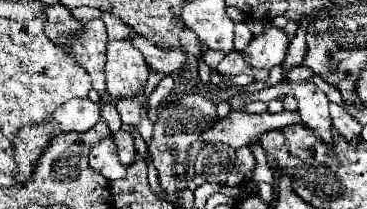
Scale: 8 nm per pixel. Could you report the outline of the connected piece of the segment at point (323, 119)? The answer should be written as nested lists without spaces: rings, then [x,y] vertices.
[[[282,81],[274,86],[255,93],[235,94],[232,88],[232,98],[229,100],[230,111],[238,111],[242,106],[252,102],[251,99],[278,99],[279,96],[292,93],[298,101],[298,111],[302,123],[314,129],[316,137],[324,139],[326,143],[332,139],[332,121],[328,113],[328,99],[326,95],[312,83],[312,81]]]

